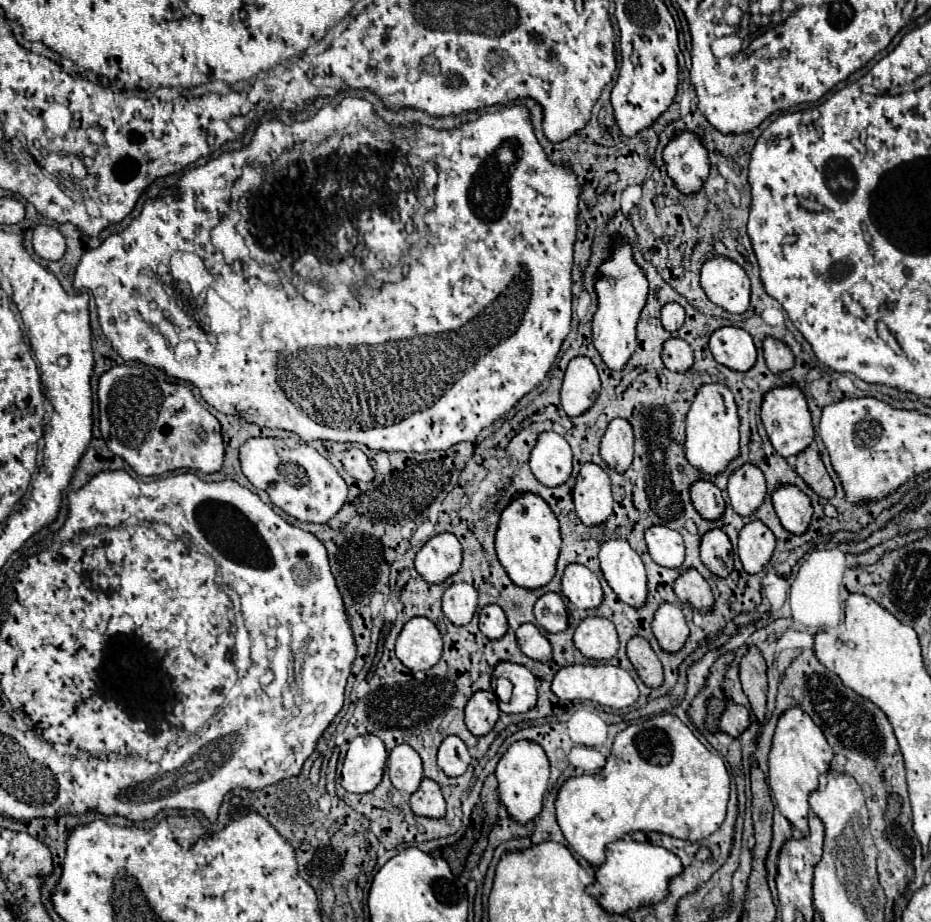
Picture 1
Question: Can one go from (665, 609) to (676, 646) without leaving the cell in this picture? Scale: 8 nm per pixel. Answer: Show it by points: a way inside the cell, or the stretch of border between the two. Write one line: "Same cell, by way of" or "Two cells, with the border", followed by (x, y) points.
Same cell, by way of (668, 628)

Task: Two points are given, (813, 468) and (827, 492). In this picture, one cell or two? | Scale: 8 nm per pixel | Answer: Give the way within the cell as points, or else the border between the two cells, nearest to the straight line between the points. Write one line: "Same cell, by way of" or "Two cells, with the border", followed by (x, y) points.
Same cell, by way of (818, 485)

